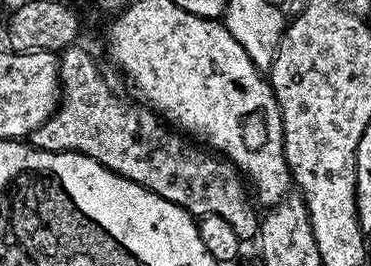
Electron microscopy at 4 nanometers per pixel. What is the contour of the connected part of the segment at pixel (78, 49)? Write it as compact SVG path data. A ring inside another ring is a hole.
M68 45L58 54L60 100L52 117L32 132L33 147L51 153L81 153L111 173L182 207L193 218L222 215L240 242L248 243L251 237L253 240L260 232L262 217L259 212L256 214L257 206L240 170L215 152L197 147L187 136L165 124L151 108L128 106L108 86L95 59L82 45Z

